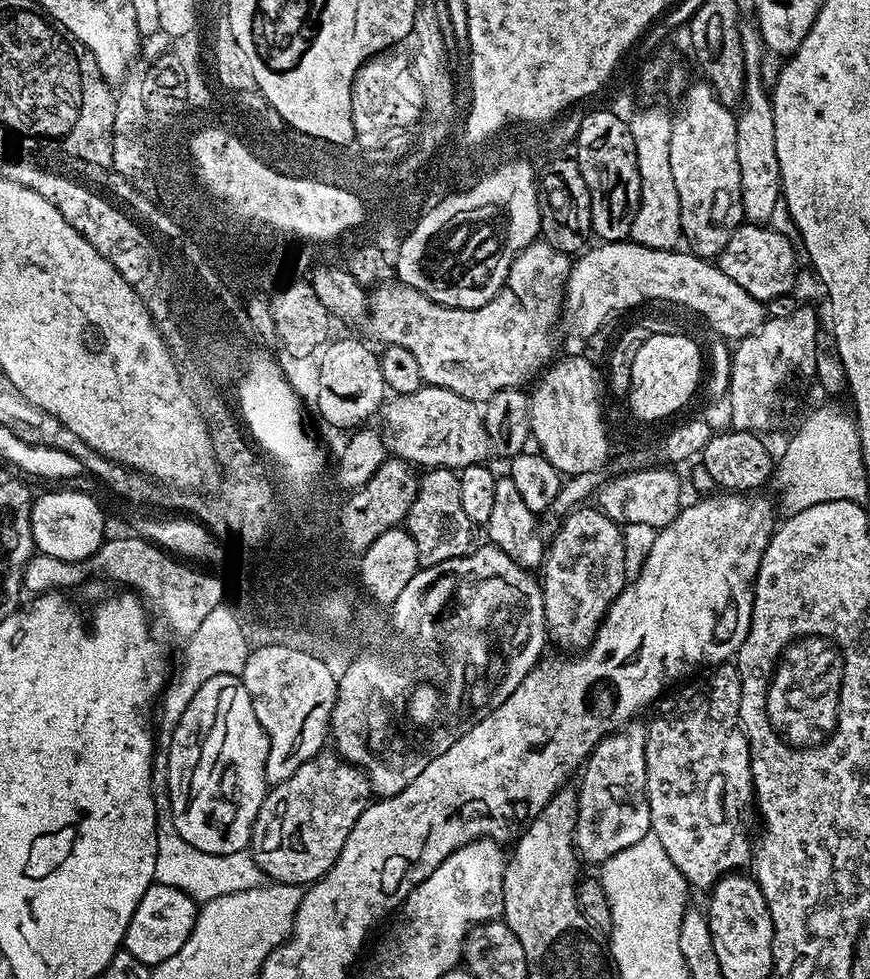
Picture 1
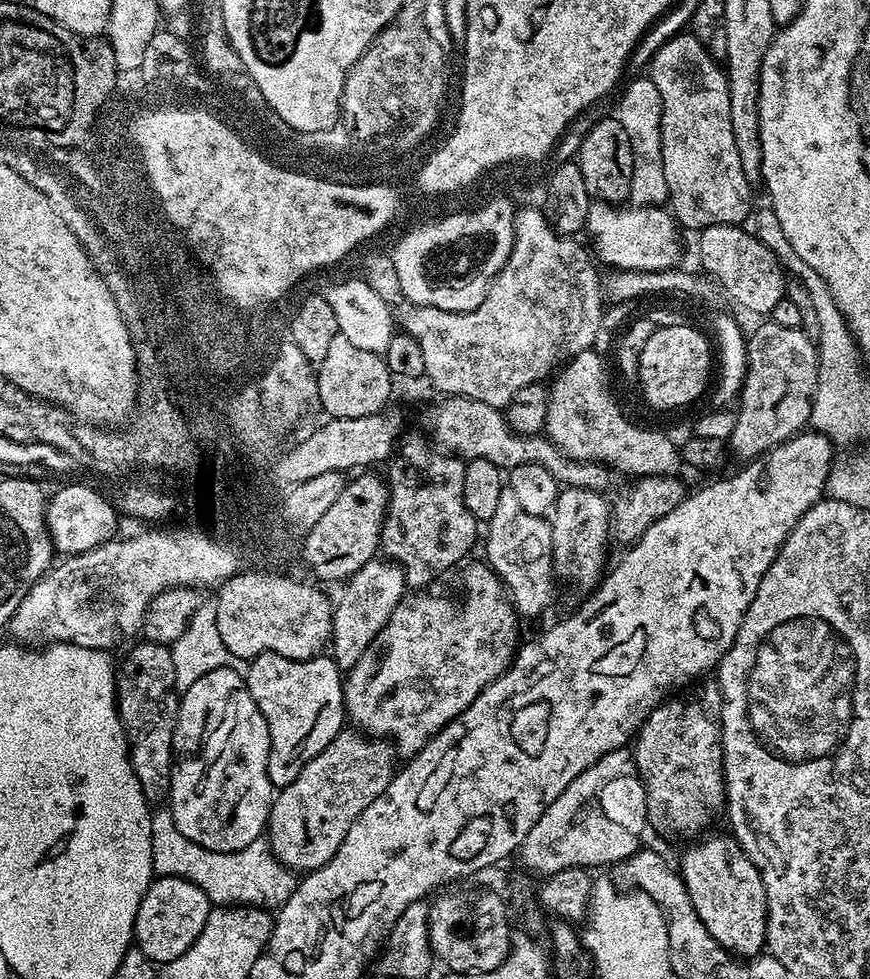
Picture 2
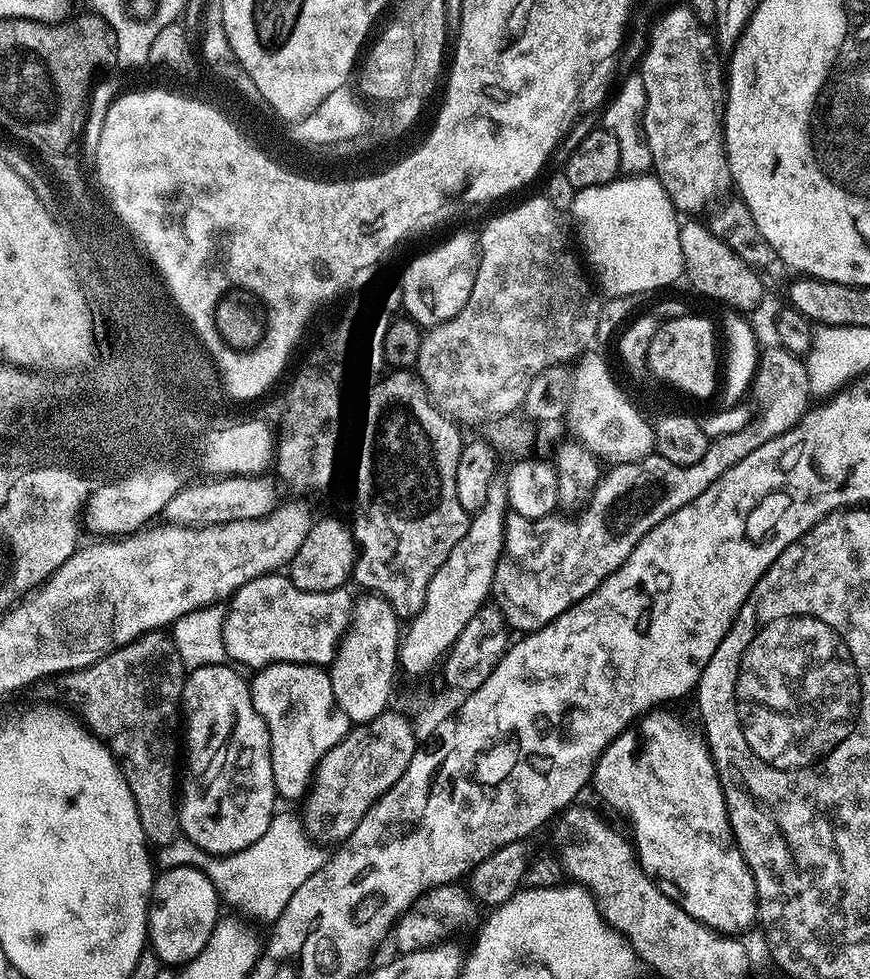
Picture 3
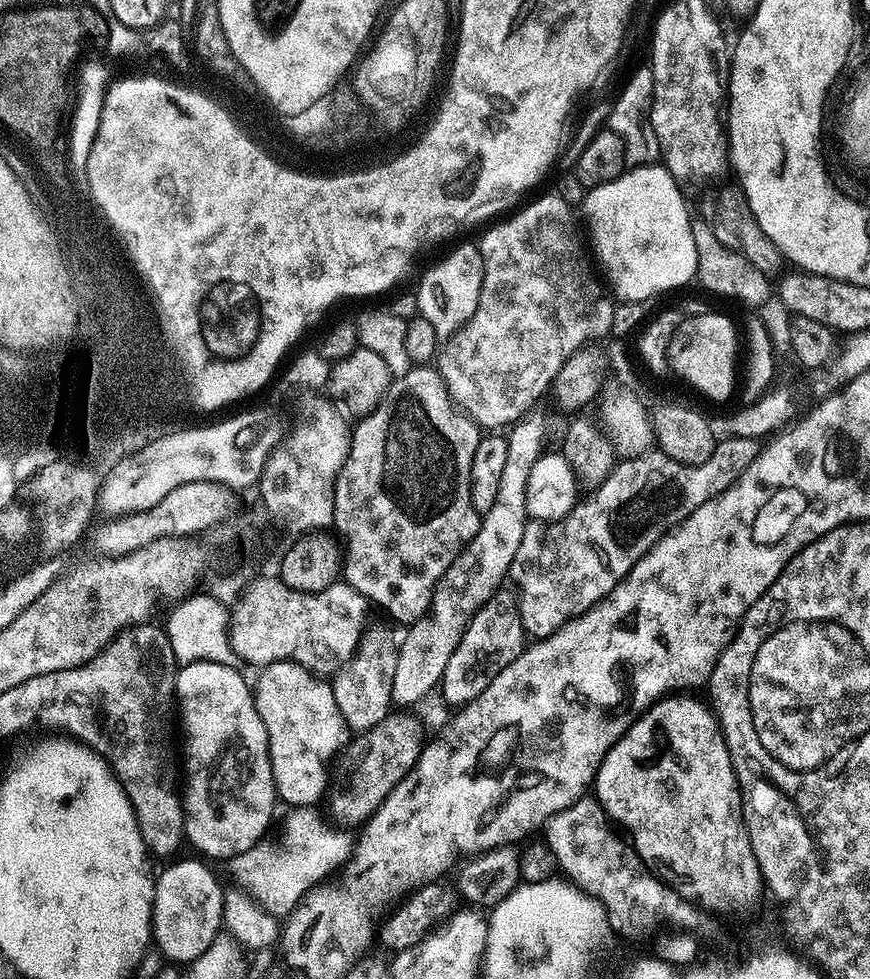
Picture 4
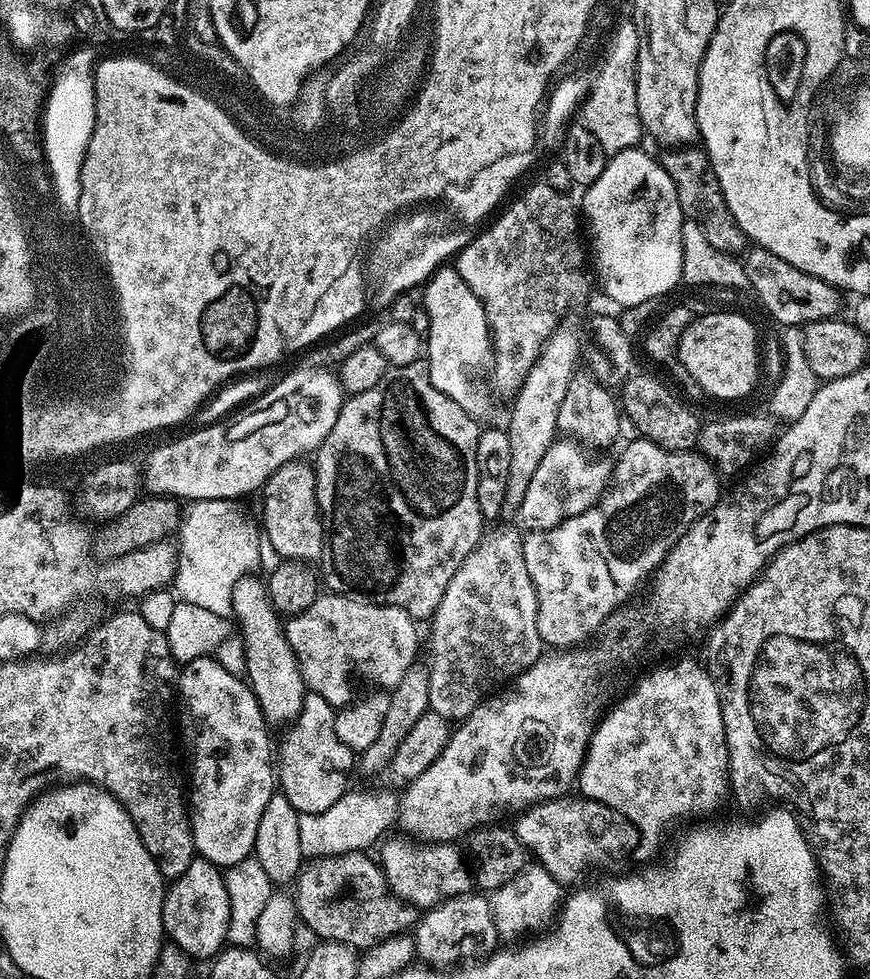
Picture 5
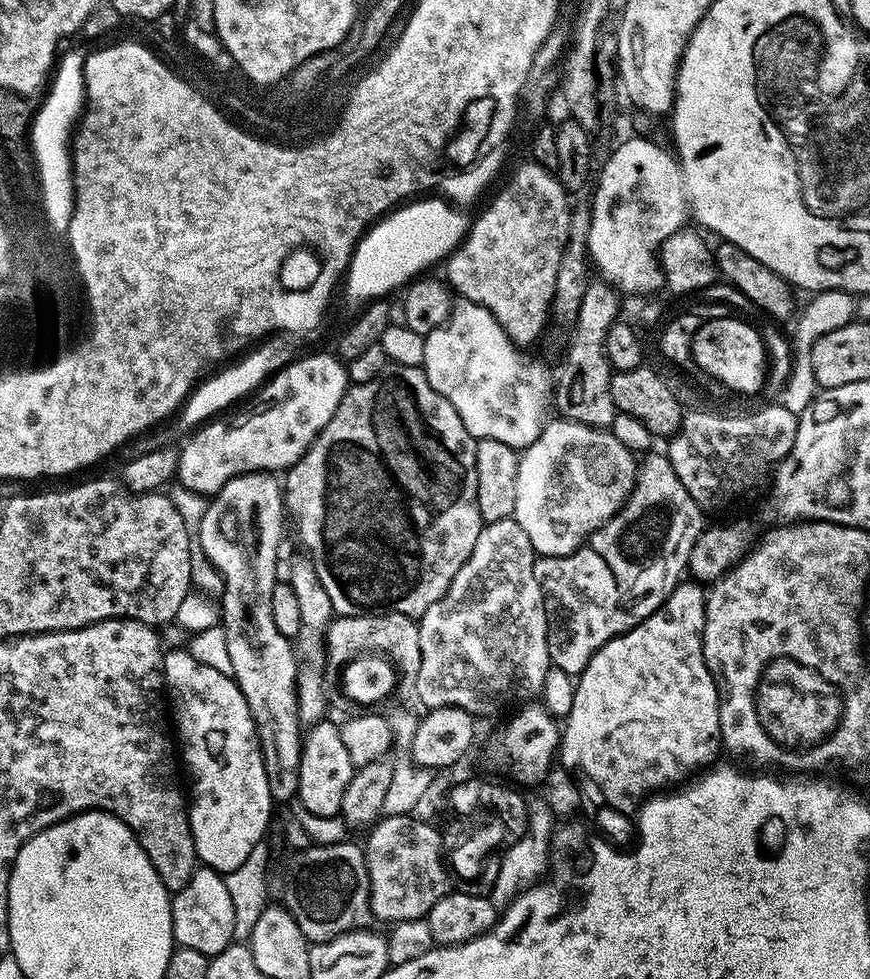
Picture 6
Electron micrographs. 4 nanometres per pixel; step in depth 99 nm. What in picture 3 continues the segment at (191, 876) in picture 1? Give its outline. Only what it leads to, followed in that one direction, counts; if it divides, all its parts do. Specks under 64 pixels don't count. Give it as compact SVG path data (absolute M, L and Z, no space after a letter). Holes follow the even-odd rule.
M283 809L273 813L262 838L242 851L231 852L229 855L213 856L202 850L188 837L178 836L172 842L161 845L157 852L154 860L159 869L196 868L200 872L206 873L216 890L216 895L227 907L228 905L238 906L242 908L245 913L242 914L245 917L252 916L266 922L266 924L275 923L275 920L281 916L282 911L286 908L287 903L290 902L290 898L294 896L295 891L298 890L299 886L302 886L302 883L306 882L306 878L312 877L321 868L326 859L325 851L314 843L305 831L301 817L297 813L295 815L288 810L283 811Z

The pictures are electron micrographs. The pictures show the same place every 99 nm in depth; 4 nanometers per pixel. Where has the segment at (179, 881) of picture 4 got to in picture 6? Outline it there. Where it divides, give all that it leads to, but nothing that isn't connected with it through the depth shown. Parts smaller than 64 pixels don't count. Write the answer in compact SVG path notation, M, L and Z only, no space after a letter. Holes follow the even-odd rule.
M197 867L184 889L172 896L173 941L179 947L198 950L211 958L233 943L234 934L234 905L225 877L212 868Z

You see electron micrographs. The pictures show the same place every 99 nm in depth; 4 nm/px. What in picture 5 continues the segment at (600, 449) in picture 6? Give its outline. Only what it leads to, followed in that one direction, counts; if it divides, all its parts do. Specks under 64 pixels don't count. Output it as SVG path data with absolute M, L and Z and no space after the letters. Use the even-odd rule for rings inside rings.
M567 438L557 439L556 443L550 446L550 450L546 450L520 503L518 519L525 524L525 529L557 528L562 522L582 514L600 501L604 489L612 479L614 464L611 459L595 460L592 456L595 455L589 454L576 441Z

